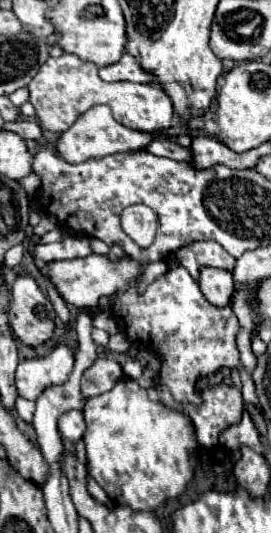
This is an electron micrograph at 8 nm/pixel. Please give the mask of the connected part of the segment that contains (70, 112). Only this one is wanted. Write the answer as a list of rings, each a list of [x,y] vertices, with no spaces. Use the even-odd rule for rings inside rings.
[[[66,53],[56,59],[50,57],[28,85],[28,91],[30,91],[30,103],[36,109],[38,123],[44,129],[56,133],[66,131],[78,119],[78,113],[82,115],[94,105],[108,105],[118,123],[146,133],[170,127],[174,117],[172,103],[160,87],[140,85],[130,81],[106,83],[98,77],[98,67],[94,63],[84,63],[76,55],[66,55]]]

